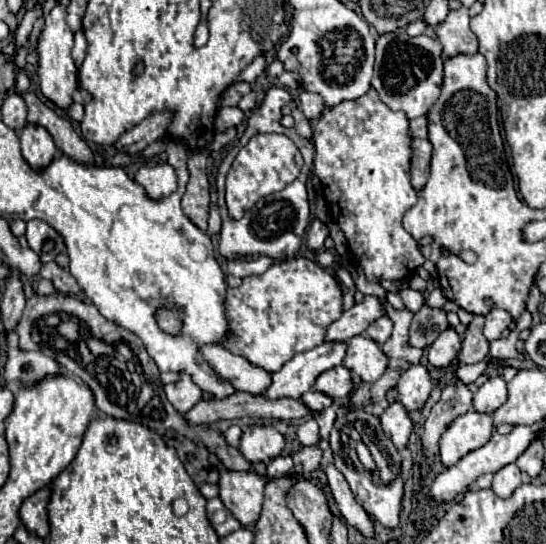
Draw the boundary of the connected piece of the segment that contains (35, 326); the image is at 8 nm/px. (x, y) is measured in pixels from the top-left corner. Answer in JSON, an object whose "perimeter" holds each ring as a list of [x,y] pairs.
{"perimeter":[[[34,294],[26,302],[26,310],[16,328],[20,336],[20,350],[38,350],[50,358],[54,358],[60,368],[68,374],[80,378],[90,386],[96,398],[96,406],[114,418],[134,420],[138,424],[146,424],[158,432],[176,430],[196,444],[206,446],[212,454],[218,456],[226,470],[238,472],[256,472],[264,474],[266,464],[250,464],[238,448],[232,448],[224,442],[222,432],[214,430],[208,424],[188,424],[184,414],[180,414],[166,398],[164,386],[160,382],[160,370],[154,360],[146,354],[146,348],[138,336],[126,332],[118,324],[106,320],[94,304],[84,302],[70,294],[50,294],[40,296]]]}

